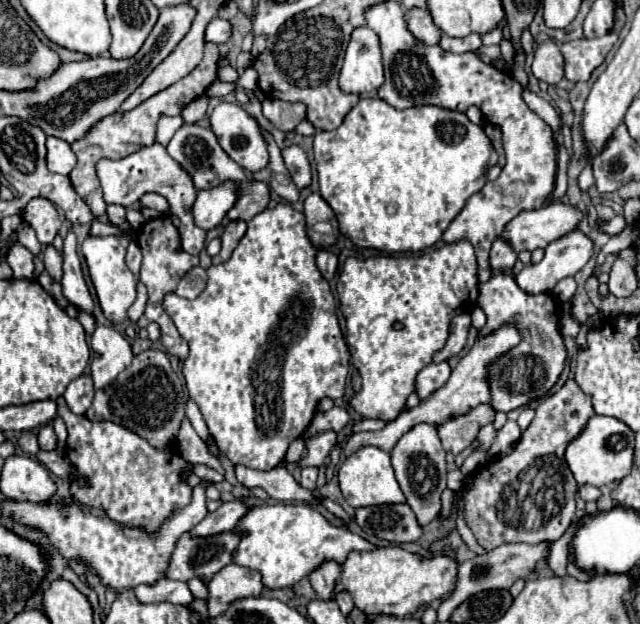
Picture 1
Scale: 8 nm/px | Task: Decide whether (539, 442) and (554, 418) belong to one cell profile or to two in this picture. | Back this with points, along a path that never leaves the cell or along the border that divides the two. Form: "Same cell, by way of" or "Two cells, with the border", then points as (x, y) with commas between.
Same cell, by way of (546, 432)

